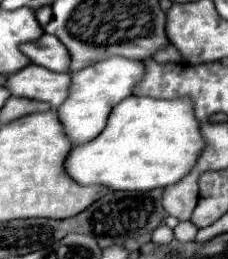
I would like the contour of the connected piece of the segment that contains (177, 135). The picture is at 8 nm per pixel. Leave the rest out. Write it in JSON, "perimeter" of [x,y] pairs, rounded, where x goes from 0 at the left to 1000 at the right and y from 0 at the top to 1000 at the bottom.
{"perimeter":[[[570,367],[518,398],[465,498],[404,544],[333,560],[289,614],[289,668],[360,714],[465,714],[482,730],[667,737],[781,707],[860,637],[904,544],[851,452],[833,375],[658,382]]]}

